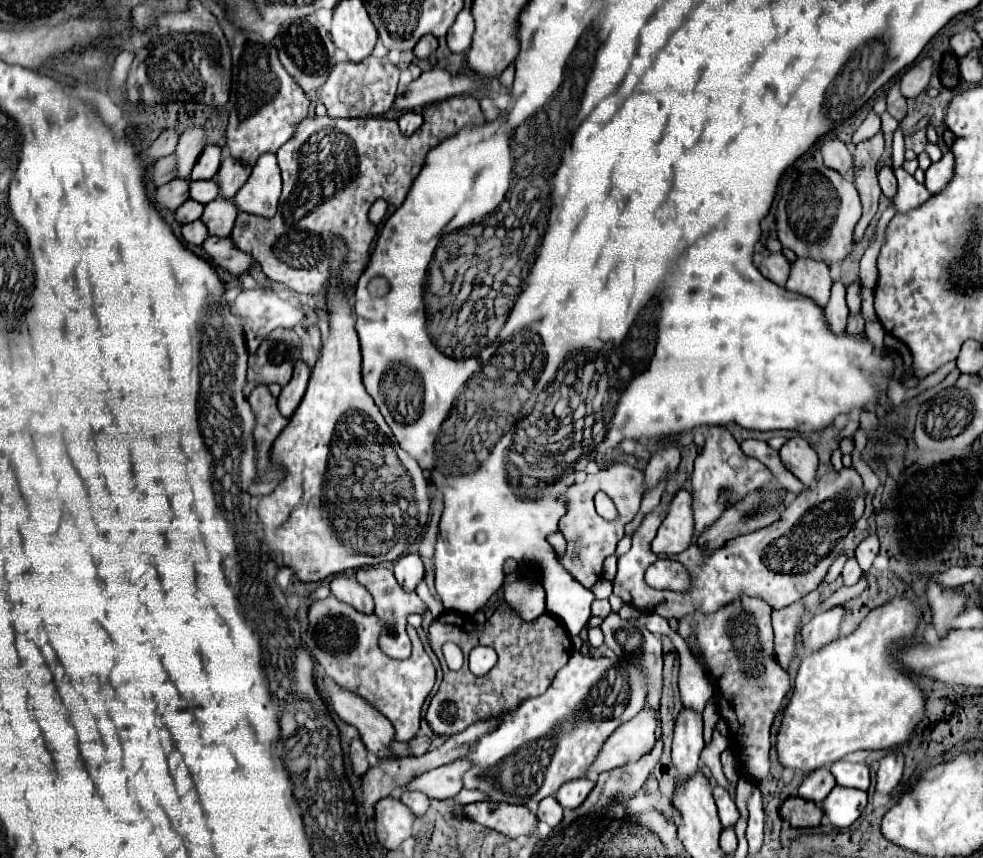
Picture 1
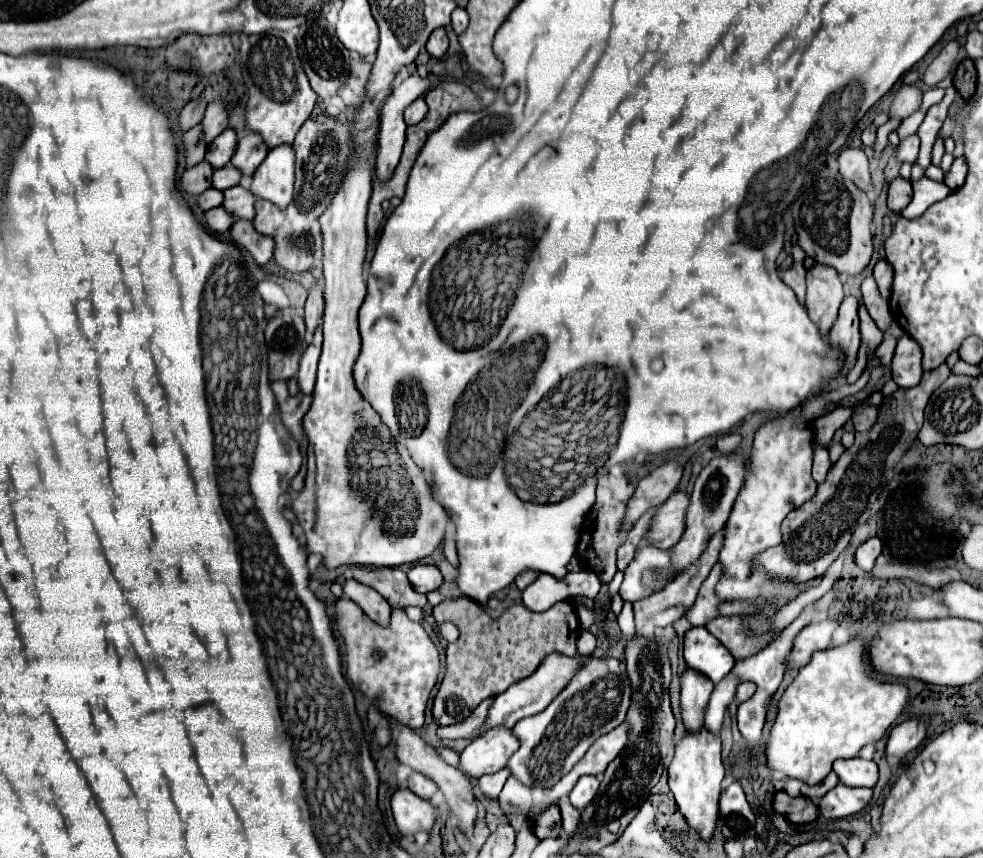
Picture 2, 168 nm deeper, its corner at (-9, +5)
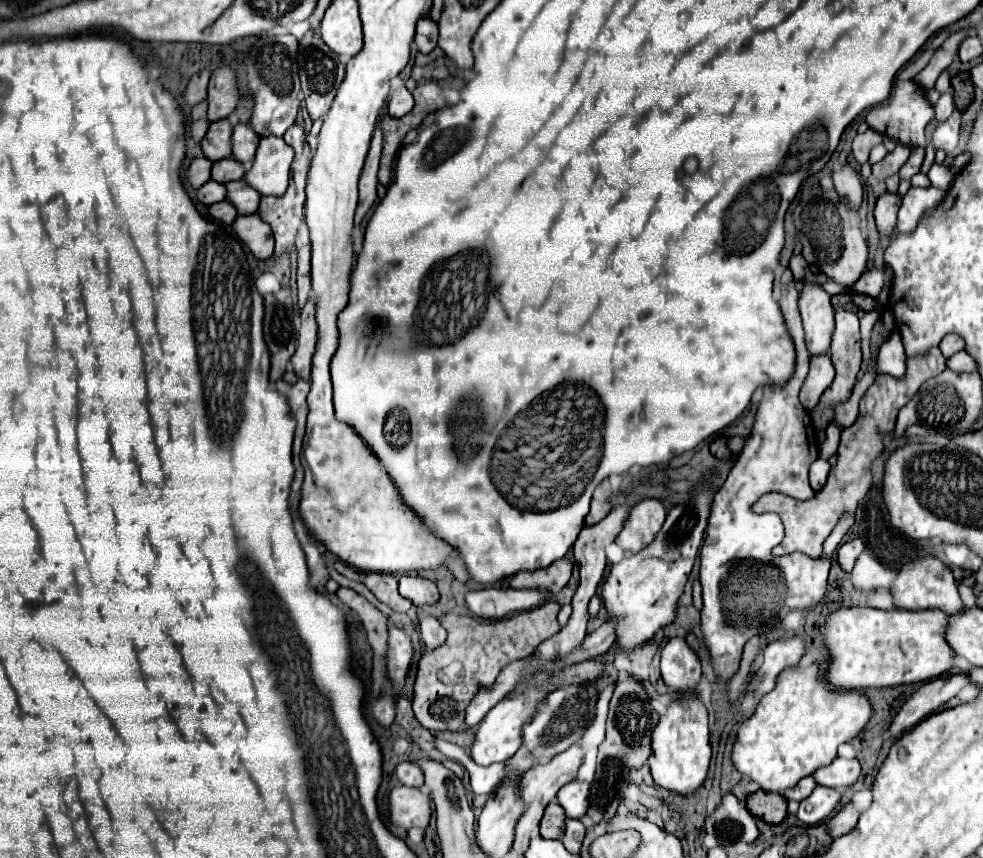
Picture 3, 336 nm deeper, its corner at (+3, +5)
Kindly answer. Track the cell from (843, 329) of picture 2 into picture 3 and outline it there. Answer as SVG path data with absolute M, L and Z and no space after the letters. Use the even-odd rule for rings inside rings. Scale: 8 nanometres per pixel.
M829 354L813 356L809 376L807 376L807 380L805 380L803 388L801 388L801 394L799 394L803 408L807 408L811 412L819 404L821 394L829 388L833 378L835 378L835 370L833 370L831 356Z

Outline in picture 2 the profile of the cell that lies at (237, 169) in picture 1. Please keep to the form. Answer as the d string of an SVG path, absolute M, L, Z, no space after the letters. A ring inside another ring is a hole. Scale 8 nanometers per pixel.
M247 134L243 140L239 140L231 164L243 176L253 176L253 172L259 168L265 156L267 156L267 146L263 144L263 140L257 134Z

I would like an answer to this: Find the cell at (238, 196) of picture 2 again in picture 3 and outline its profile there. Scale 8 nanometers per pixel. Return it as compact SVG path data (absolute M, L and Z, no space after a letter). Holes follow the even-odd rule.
M237 180L227 184L227 200L237 208L239 214L253 214L259 208L261 194L245 180Z

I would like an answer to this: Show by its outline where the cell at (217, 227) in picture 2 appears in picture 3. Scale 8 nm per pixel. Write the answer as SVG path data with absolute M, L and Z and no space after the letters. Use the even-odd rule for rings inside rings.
M223 200L219 204L211 204L209 206L209 216L217 222L223 222L223 224L233 224L235 218L237 218L237 210L233 208L231 202Z

